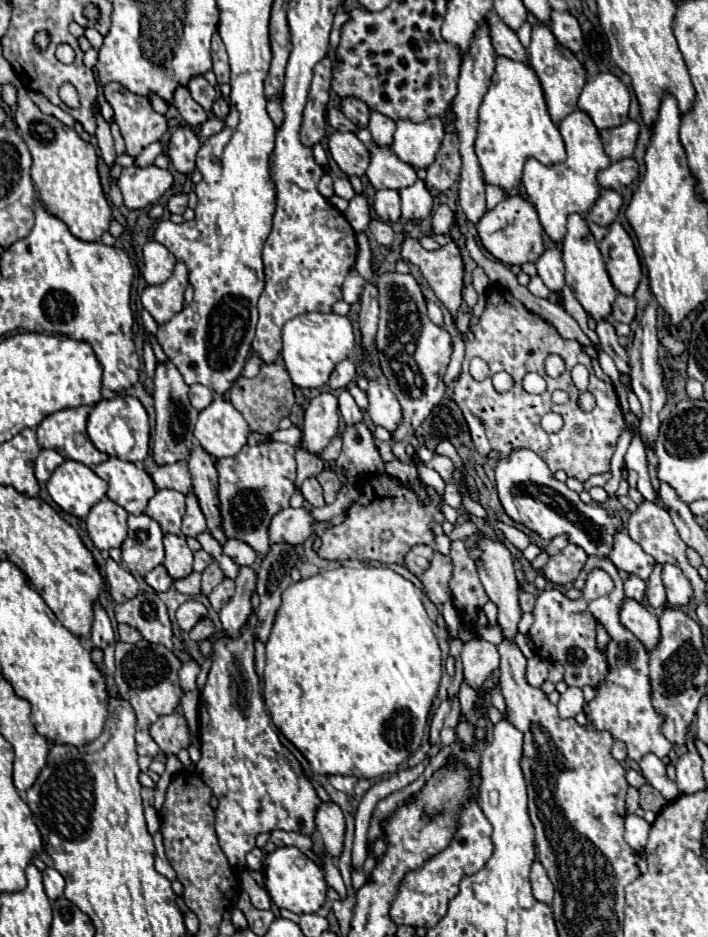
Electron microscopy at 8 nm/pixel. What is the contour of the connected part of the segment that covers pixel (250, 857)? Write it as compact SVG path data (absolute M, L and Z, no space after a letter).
M255 847L250 853L246 856L246 866L251 870L261 870L263 864L264 853L263 851Z

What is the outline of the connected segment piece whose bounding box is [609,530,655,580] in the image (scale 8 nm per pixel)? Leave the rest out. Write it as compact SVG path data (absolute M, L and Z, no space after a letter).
M621 530L615 536L615 548L609 554L609 560L619 568L629 574L637 574L639 578L647 580L651 576L651 570L655 566L655 560L643 552L643 548L633 542L627 534L627 530Z

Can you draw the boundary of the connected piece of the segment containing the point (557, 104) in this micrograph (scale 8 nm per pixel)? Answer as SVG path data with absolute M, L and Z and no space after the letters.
M535 22L531 26L529 64L541 80L541 88L545 92L545 100L547 100L551 120L555 124L559 124L567 114L571 114L577 108L577 98L581 94L581 88L585 86L585 68L569 48L565 48L563 44L557 42L557 38L549 30L549 26L543 22Z

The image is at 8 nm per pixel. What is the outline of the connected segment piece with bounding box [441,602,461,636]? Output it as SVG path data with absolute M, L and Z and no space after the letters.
M449 602L449 604L441 610L441 614L443 614L443 618L445 618L445 622L447 622L451 634L457 636L457 626L461 624L461 614L457 612L457 608L453 608L453 604Z

